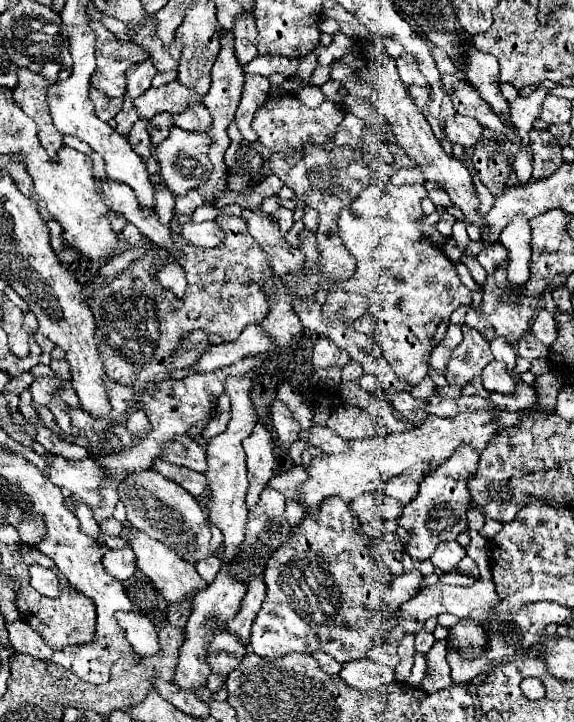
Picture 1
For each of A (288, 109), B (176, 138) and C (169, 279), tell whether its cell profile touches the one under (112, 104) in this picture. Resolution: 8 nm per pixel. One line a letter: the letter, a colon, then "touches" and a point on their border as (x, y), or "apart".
A: apart
B: apart
C: apart

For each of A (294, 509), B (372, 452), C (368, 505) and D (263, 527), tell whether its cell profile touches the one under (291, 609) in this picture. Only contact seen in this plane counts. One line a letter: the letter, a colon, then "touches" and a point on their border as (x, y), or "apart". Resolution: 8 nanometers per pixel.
A: touches (299, 523)
B: touches (327, 498)
C: touches (353, 513)
D: touches (276, 550)

